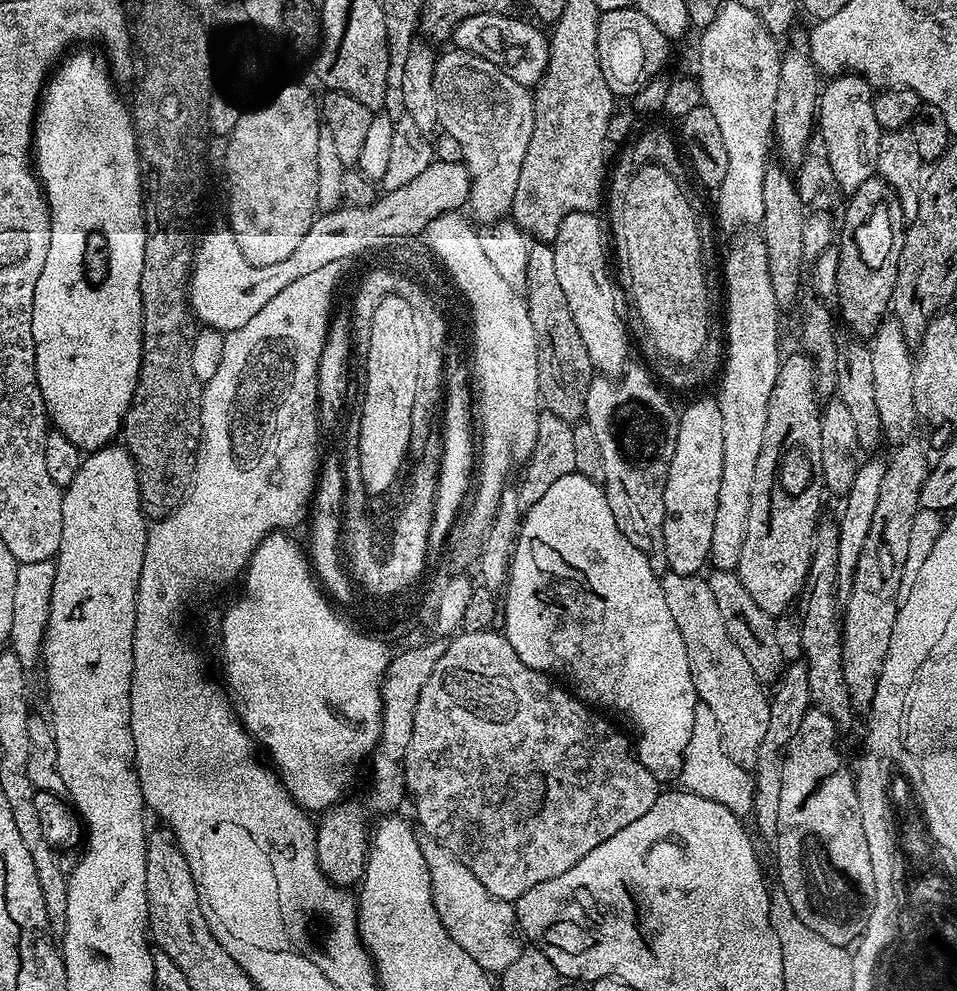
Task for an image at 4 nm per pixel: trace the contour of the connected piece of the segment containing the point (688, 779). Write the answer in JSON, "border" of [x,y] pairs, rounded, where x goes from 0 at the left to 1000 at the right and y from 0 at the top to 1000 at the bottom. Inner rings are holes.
{"border":[[[727,709],[725,737],[721,737],[721,747],[717,750],[710,790],[715,790],[714,794],[725,802],[742,805],[742,809],[751,809],[768,823],[777,825],[790,811],[790,791],[786,788],[786,782],[783,776],[771,773],[771,769],[767,769],[767,765],[759,761],[754,753],[754,741],[750,737],[750,729],[746,729],[742,712]]]}

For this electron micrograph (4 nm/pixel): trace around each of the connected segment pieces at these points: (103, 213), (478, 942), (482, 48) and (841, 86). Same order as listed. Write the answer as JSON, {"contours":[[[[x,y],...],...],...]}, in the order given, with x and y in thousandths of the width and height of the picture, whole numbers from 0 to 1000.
{"contours":[[[[76,51],[57,70],[56,76],[49,82],[40,106],[36,126],[36,173],[41,181],[42,189],[46,191],[46,200],[50,203],[52,252],[48,256],[48,268],[44,268],[44,276],[40,276],[40,289],[36,289],[33,340],[38,350],[38,380],[40,390],[44,394],[46,411],[50,413],[51,425],[56,429],[57,435],[69,438],[69,442],[73,442],[73,446],[77,446],[77,450],[82,450],[86,454],[99,454],[120,445],[117,444],[120,440],[122,443],[130,426],[130,418],[134,415],[135,408],[138,407],[142,383],[146,380],[146,355],[150,351],[146,282],[148,281],[150,249],[155,239],[155,232],[150,228],[153,190],[148,185],[146,150],[142,147],[142,128],[138,125],[135,106],[131,102],[130,105],[125,102],[125,97],[121,94],[116,79],[108,72],[109,69],[111,70],[111,65],[103,55],[100,58],[94,52],[78,52]]],[[[444,847],[439,857],[443,863],[442,875],[447,876],[445,887],[451,913],[458,918],[458,926],[462,926],[462,934],[466,934],[466,942],[470,942],[470,947],[474,947],[474,951],[479,951],[479,955],[483,955],[507,981],[521,983],[529,980],[545,958],[538,915],[530,908],[516,906],[516,902],[487,878],[483,869],[458,850]]],[[[495,14],[495,18],[487,18],[479,22],[470,37],[471,43],[482,52],[490,52],[496,57],[516,63],[537,83],[556,91],[564,84],[573,66],[574,37],[559,28],[559,23],[551,24],[548,20],[538,20],[538,15]]],[[[879,75],[868,78],[860,86],[857,95],[857,108],[855,110],[855,136],[863,147],[863,159],[867,159],[867,172],[871,172],[871,180],[879,194],[889,196],[901,188],[910,178],[916,177],[917,147],[922,131],[917,127],[917,119],[913,119],[913,103],[911,98],[913,90],[902,77],[893,75]]]]}

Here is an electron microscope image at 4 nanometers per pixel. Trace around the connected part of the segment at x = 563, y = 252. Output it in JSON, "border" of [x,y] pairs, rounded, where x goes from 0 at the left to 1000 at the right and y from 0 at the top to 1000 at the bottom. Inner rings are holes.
{"border":[[[623,214],[591,216],[587,228],[583,228],[581,241],[575,247],[579,254],[580,276],[591,297],[592,308],[599,314],[609,348],[615,353],[617,365],[626,378],[644,381],[657,366],[656,335],[644,312],[644,291],[635,275],[635,258],[631,255],[631,230],[625,219]]]}

